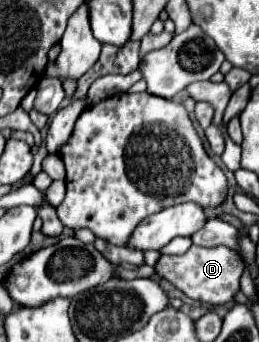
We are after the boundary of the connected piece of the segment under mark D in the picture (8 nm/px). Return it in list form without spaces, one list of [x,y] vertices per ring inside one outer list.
[[[191,245],[191,249],[183,255],[161,255],[155,263],[155,273],[167,279],[171,285],[175,285],[179,291],[183,291],[187,297],[209,303],[209,305],[223,305],[233,301],[233,295],[239,291],[239,275],[243,271],[243,261],[239,255],[227,247],[197,247]]]

